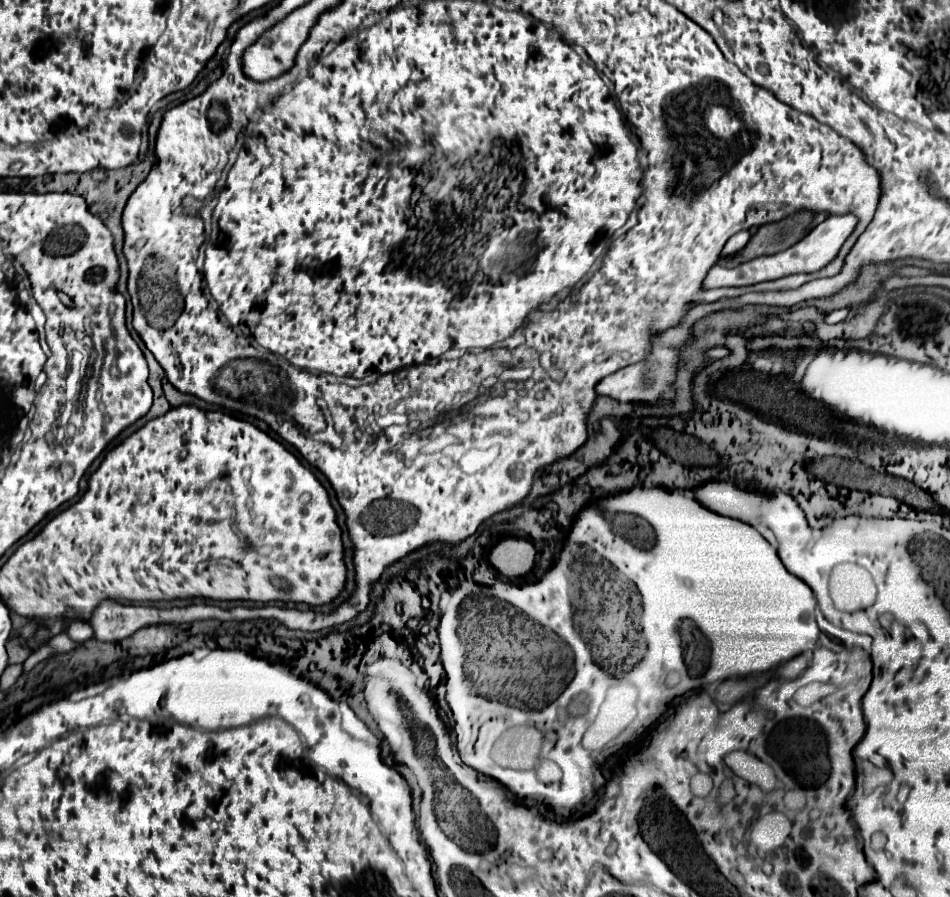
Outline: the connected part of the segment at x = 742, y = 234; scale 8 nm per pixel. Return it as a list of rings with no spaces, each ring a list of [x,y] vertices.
[[[742,230],[730,237],[721,252],[721,258],[724,258],[727,255],[735,253],[743,248],[750,239],[750,236],[751,235],[748,230]]]

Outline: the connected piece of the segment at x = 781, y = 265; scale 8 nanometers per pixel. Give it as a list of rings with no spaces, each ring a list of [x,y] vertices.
[[[840,214],[840,216],[828,216],[822,224],[818,224],[808,236],[804,236],[798,244],[794,244],[792,248],[772,254],[772,256],[760,256],[754,258],[746,264],[740,264],[736,268],[724,268],[722,264],[714,264],[714,268],[710,268],[710,272],[706,274],[702,288],[720,288],[720,286],[752,286],[758,282],[768,282],[768,280],[778,280],[790,274],[810,274],[810,272],[818,272],[824,266],[828,266],[836,256],[838,250],[842,248],[842,244],[846,242],[846,238],[852,234],[852,230],[856,228],[858,218],[854,214]]]

